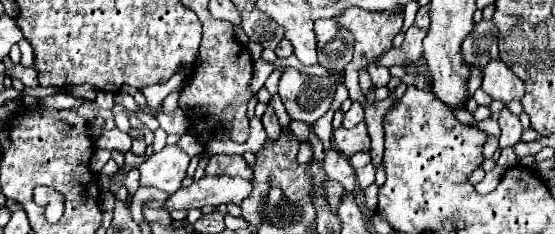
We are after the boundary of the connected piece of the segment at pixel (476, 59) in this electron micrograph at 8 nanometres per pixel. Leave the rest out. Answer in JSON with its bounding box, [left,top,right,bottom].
[461,20,499,70]

